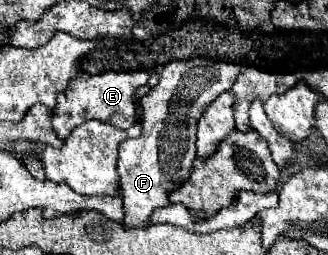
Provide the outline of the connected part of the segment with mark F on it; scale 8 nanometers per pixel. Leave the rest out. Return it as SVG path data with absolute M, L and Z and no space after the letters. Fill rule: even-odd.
M193 59L193 61L171 61L163 67L159 83L141 99L143 107L143 133L137 139L127 139L119 145L119 181L125 205L125 229L127 227L149 227L149 215L155 207L169 205L167 193L177 189L191 171L195 159L195 125L209 103L231 89L239 65L225 61ZM191 119L193 123L187 123Z

